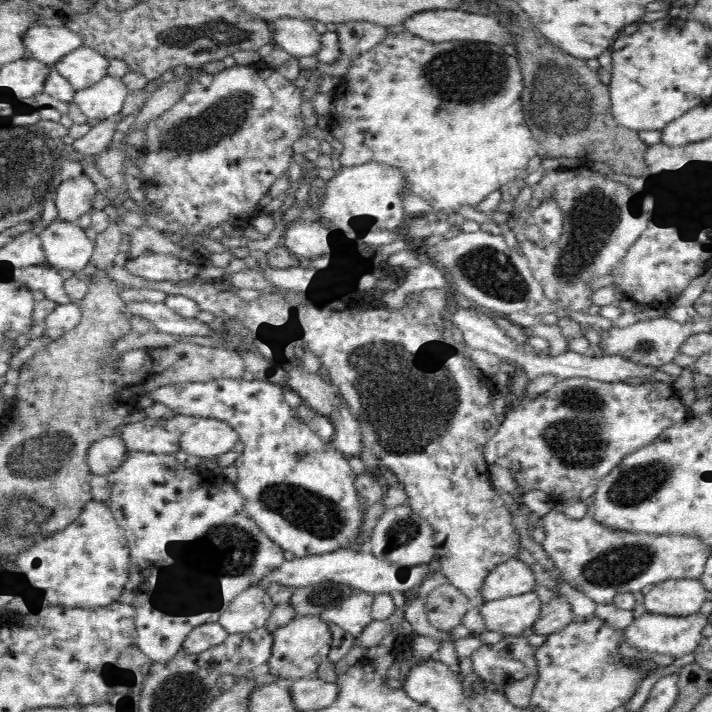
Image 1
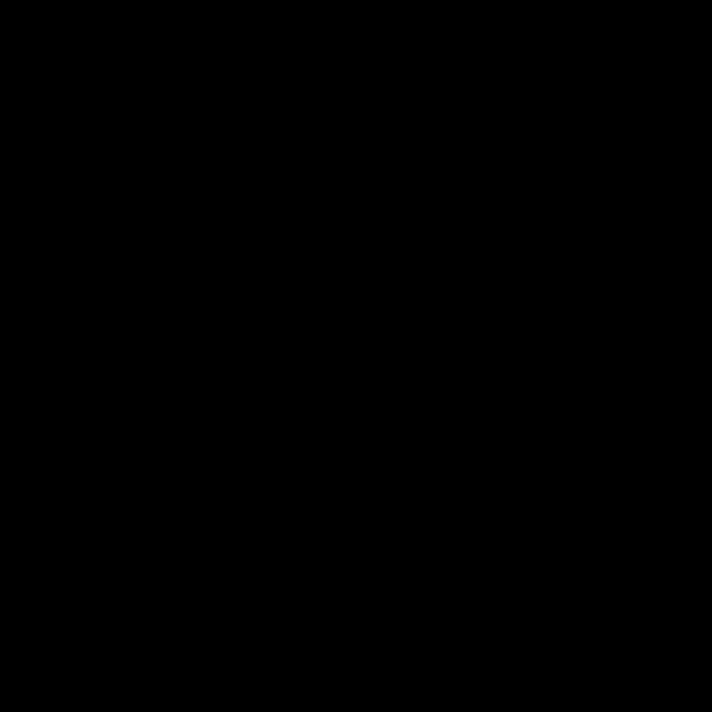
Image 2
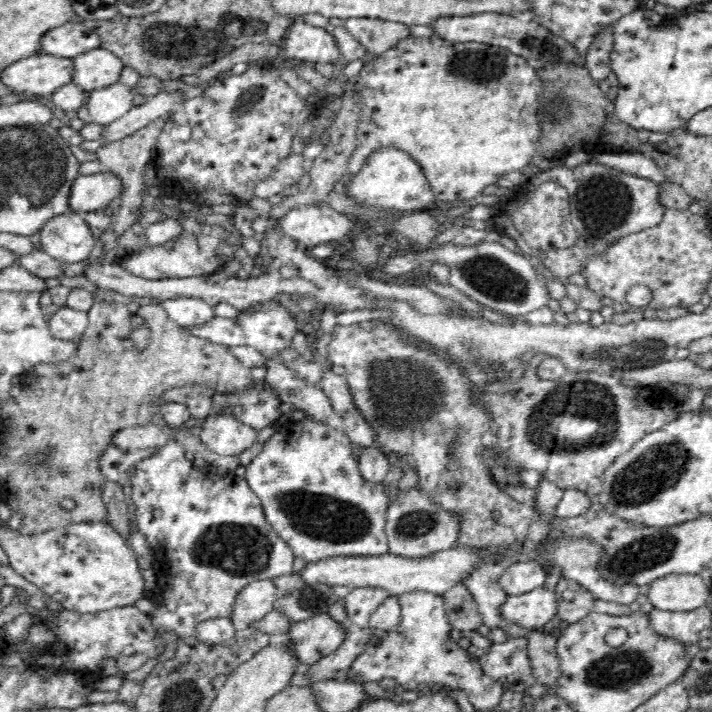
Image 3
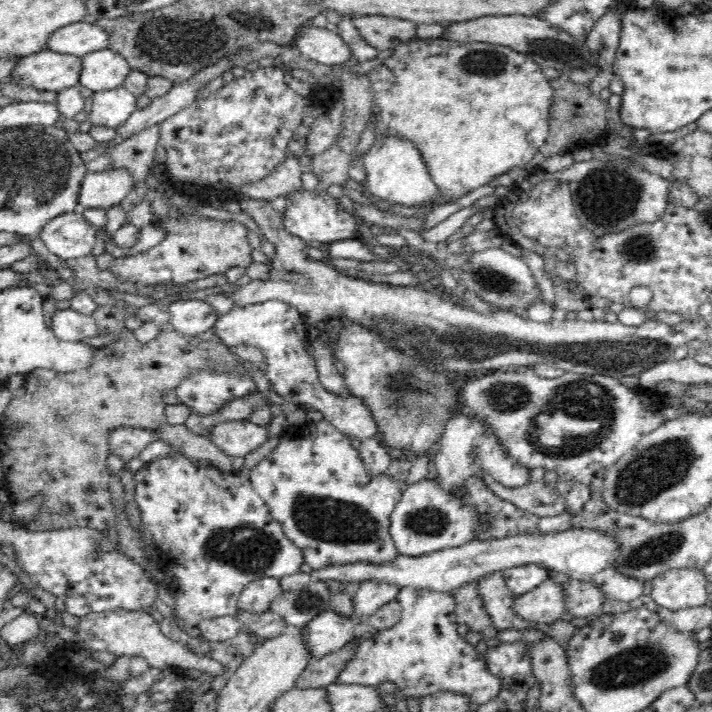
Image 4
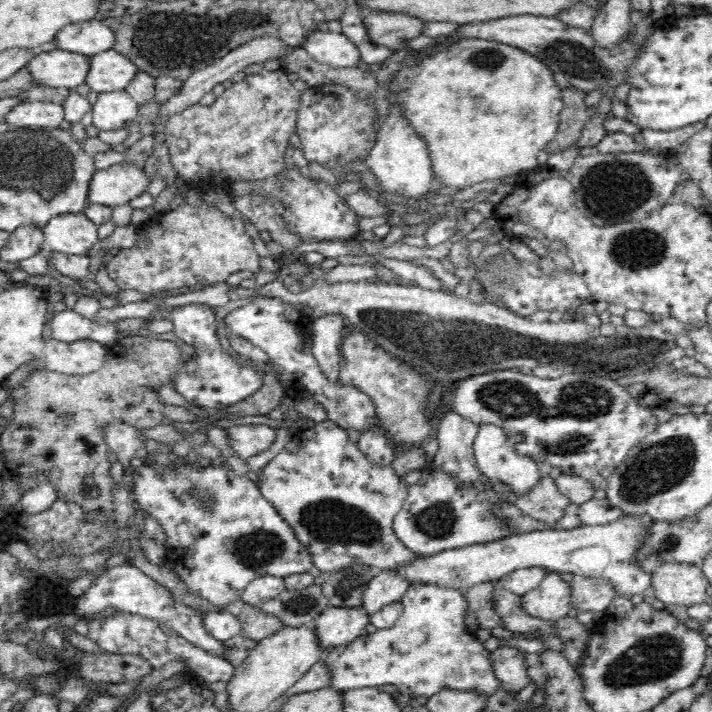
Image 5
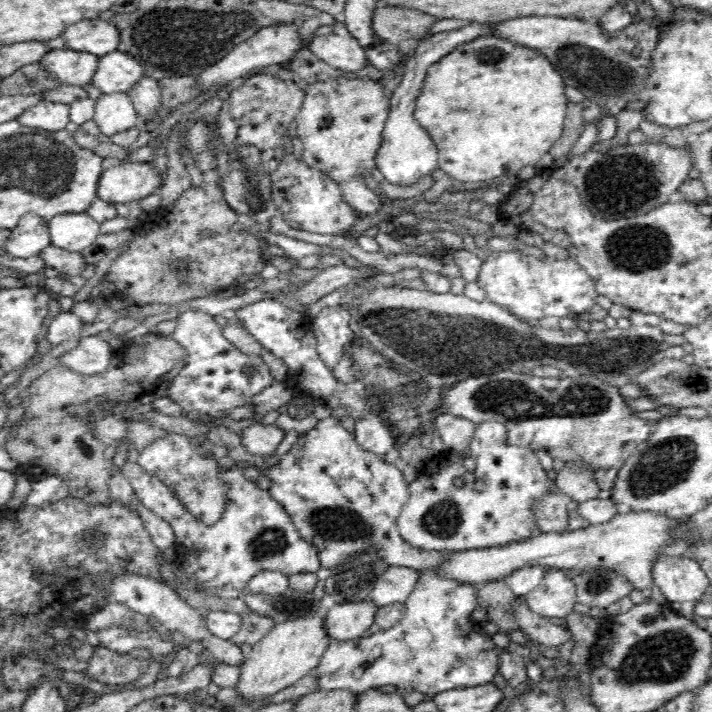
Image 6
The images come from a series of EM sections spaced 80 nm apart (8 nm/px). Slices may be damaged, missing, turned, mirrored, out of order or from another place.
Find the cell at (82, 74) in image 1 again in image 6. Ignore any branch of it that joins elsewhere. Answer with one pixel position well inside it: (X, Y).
(116, 73)

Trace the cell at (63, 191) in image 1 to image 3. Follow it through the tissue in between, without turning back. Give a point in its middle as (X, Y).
(90, 193)

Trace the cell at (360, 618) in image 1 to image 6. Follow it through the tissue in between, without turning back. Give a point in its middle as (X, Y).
(396, 584)

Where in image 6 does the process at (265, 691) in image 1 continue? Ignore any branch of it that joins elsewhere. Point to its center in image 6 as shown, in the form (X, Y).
(321, 709)

